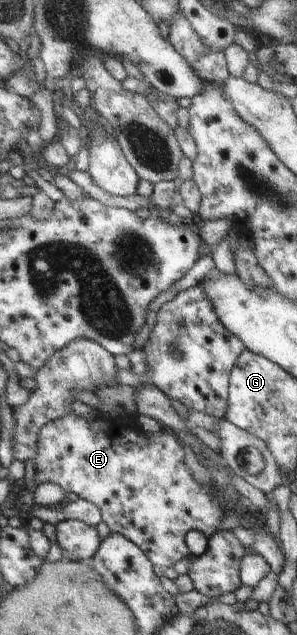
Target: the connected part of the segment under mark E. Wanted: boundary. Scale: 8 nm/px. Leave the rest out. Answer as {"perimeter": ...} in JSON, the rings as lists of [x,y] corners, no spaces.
{"perimeter":[[[71,411],[68,415],[56,418],[54,421],[49,422],[49,424],[41,428],[39,431],[38,443],[39,452],[36,456],[35,468],[39,478],[36,479],[34,483],[39,486],[43,484],[42,478],[52,478],[53,482],[62,486],[63,490],[66,490],[67,493],[74,492],[79,498],[96,504],[102,510],[103,522],[111,527],[112,532],[123,535],[125,538],[133,541],[133,544],[136,544],[141,550],[144,550],[148,554],[149,560],[153,561],[153,564],[158,569],[168,566],[172,567],[173,564],[185,560],[187,556],[192,556],[191,550],[187,548],[187,542],[185,542],[185,536],[187,536],[191,530],[199,530],[199,532],[203,532],[210,538],[215,533],[219,532],[219,526],[221,526],[223,518],[226,517],[224,504],[213,496],[214,490],[211,487],[203,488],[203,486],[197,484],[197,480],[191,476],[191,470],[189,470],[187,464],[185,464],[185,444],[181,444],[180,438],[167,428],[161,427],[156,433],[149,433],[141,429],[136,419],[132,419],[132,422],[125,422],[125,419],[120,417],[112,420],[98,413],[94,419],[86,420],[81,416],[77,416],[75,411]]]}

